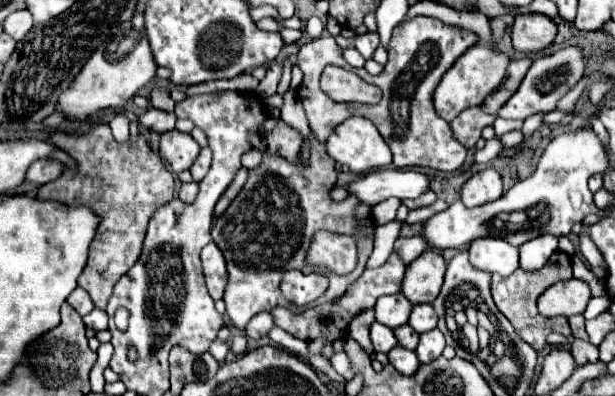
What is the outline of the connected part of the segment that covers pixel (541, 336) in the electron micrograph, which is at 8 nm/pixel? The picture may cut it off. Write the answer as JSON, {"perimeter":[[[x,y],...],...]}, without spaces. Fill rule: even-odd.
{"perimeter":[[[557,250],[549,262],[537,270],[537,272],[525,272],[523,268],[517,268],[509,278],[499,278],[497,274],[491,278],[491,296],[495,300],[495,306],[499,312],[515,326],[515,332],[534,349],[541,350],[546,345],[547,334],[559,332],[563,336],[571,336],[569,322],[565,316],[545,318],[537,310],[537,298],[547,290],[547,286],[559,282],[559,280],[569,280],[571,278],[571,256]]]}

